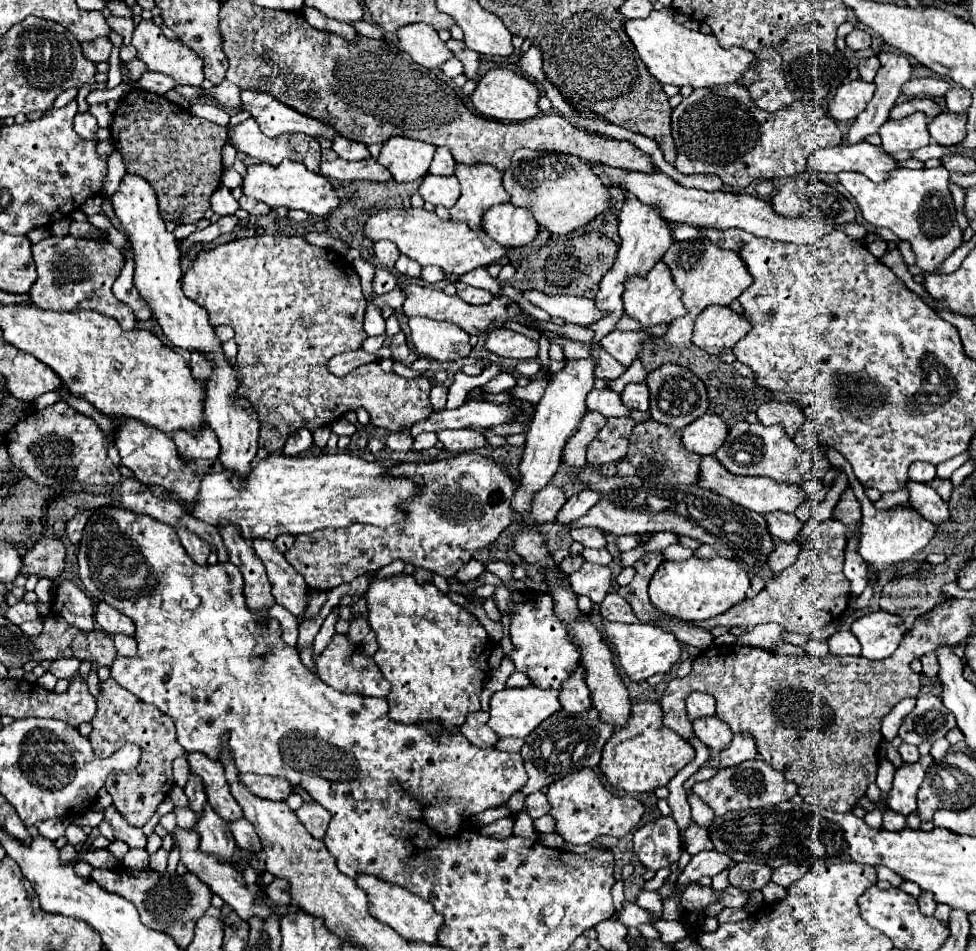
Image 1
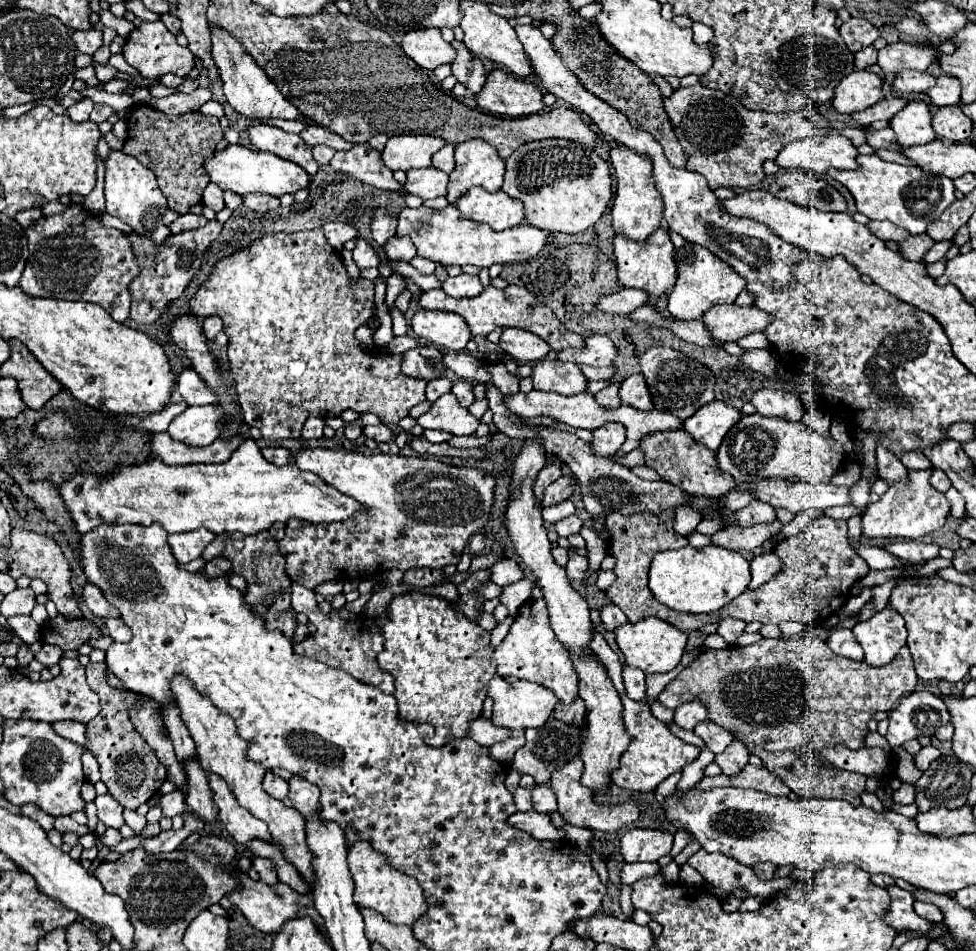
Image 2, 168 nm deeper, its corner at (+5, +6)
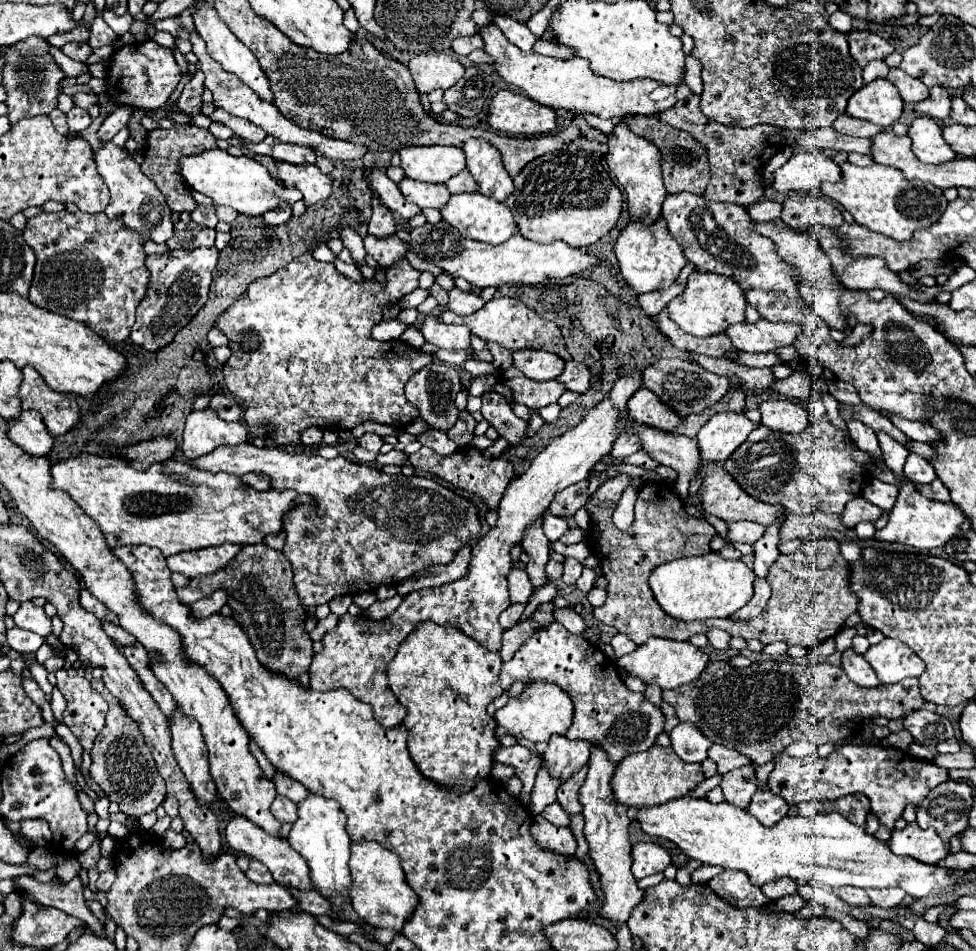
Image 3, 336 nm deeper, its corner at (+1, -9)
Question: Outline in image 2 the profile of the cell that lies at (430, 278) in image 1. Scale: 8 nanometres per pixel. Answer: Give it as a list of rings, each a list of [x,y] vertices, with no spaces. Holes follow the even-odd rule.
[[[419,255],[411,259],[411,265],[413,265],[419,273],[425,273],[425,275],[427,275],[427,273],[433,273],[433,271],[435,271],[435,267],[437,267],[435,263],[431,263],[431,261],[427,261],[427,259],[419,257]]]

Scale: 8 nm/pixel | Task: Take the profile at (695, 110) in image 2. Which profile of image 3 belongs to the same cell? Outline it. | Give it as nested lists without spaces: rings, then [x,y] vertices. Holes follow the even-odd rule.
[[[689,96],[685,100],[679,100],[673,108],[667,112],[661,112],[659,118],[679,130],[689,132],[699,144],[707,150],[709,166],[711,166],[711,182],[703,194],[705,200],[713,202],[731,202],[739,206],[751,206],[763,198],[765,186],[761,184],[759,170],[783,148],[783,128],[769,126],[769,124],[757,124],[751,128],[739,128],[739,126],[725,126],[715,120],[709,120],[699,110],[697,96]]]

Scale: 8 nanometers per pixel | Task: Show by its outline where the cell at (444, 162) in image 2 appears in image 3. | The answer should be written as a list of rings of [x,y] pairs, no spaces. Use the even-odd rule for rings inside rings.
[[[461,170],[459,174],[455,174],[447,180],[447,188],[449,188],[451,194],[475,192],[475,180],[471,180],[471,174],[467,170]]]

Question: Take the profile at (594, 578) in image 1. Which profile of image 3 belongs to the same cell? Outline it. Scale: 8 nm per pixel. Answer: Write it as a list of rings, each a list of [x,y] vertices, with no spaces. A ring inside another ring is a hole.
[[[565,558],[563,566],[565,566],[565,574],[563,574],[561,580],[565,584],[575,584],[581,578],[581,562],[577,562],[573,558]]]

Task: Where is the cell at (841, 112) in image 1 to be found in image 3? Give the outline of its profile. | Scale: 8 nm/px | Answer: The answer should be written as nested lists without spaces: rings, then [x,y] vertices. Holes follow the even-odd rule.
[[[873,80],[857,90],[847,104],[847,116],[869,120],[879,126],[893,126],[903,112],[903,100],[889,80]]]

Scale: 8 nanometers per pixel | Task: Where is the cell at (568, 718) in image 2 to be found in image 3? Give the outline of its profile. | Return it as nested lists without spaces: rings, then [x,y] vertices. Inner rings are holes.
[[[555,734],[549,740],[545,750],[545,766],[555,778],[567,780],[577,770],[581,770],[589,760],[589,744],[587,740],[569,740],[567,736]]]

